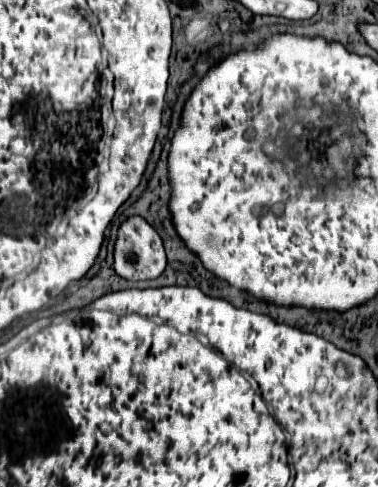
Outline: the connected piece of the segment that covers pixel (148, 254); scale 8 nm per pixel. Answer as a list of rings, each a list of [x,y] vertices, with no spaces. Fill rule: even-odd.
[[[131,216],[127,220],[121,222],[119,230],[117,230],[117,240],[115,240],[115,262],[113,268],[115,272],[125,278],[125,280],[153,280],[157,278],[165,266],[165,250],[163,250],[163,242],[161,236],[155,232],[155,228],[141,216]]]

